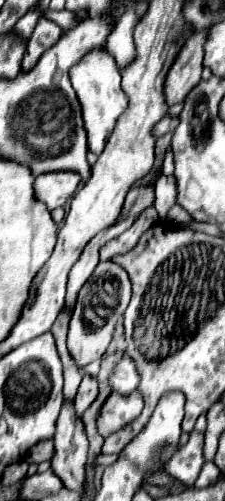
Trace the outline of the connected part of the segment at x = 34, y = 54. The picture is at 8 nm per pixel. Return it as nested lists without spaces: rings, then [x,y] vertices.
[[[40,17],[38,25],[36,25],[36,29],[34,29],[30,41],[28,41],[28,49],[26,49],[26,55],[24,55],[24,61],[22,61],[22,69],[24,71],[32,69],[34,63],[40,59],[40,55],[46,49],[50,49],[60,39],[60,35],[62,35],[62,29],[56,23]]]

